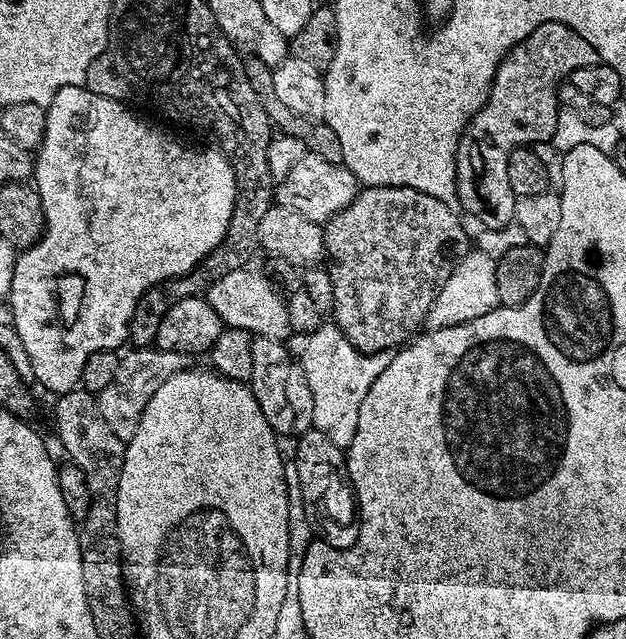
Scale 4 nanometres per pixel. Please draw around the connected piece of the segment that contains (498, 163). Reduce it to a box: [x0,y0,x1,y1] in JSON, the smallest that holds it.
[457,22,600,228]

